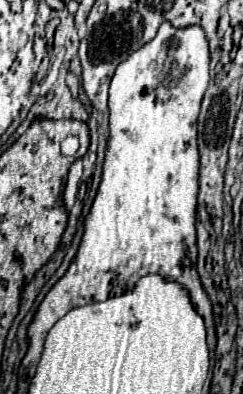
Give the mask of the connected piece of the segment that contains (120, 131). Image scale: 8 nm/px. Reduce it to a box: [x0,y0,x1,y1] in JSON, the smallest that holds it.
[22,24,216,374]

